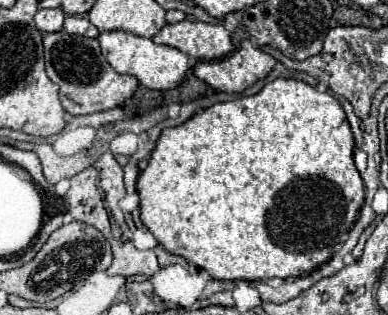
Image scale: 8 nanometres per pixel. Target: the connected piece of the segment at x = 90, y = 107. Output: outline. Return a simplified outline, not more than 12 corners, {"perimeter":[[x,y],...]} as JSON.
{"perimeter":[[45,34],[47,76],[73,116],[123,106],[139,86],[97,38]]}

